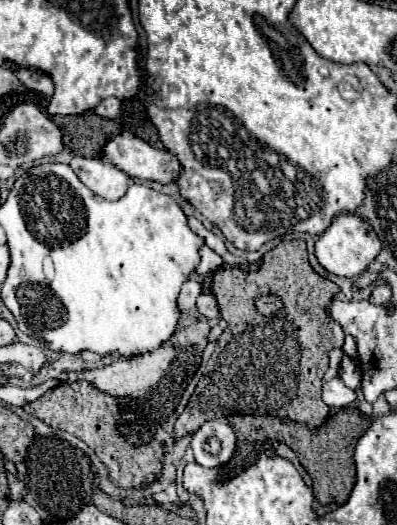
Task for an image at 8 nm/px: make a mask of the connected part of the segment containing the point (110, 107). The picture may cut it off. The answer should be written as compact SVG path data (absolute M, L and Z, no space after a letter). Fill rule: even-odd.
M107 97L103 99L97 107L95 107L95 113L99 117L105 117L105 119L115 119L119 115L119 107L121 107L121 101L115 99L115 97Z

